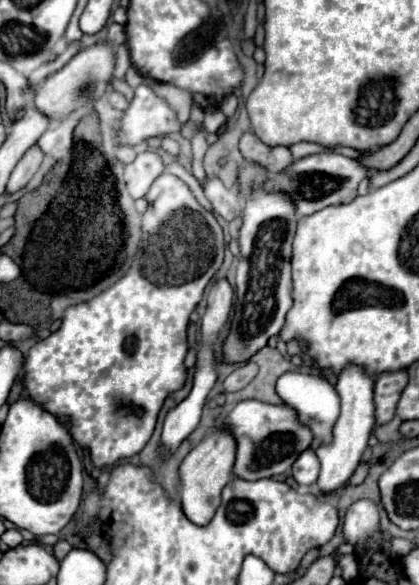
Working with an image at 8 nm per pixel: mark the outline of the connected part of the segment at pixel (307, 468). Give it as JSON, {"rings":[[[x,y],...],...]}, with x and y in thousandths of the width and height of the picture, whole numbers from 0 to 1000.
{"rings":[[[728,769],[699,793],[699,814],[714,827],[742,831],[757,824],[757,810],[761,810],[761,786],[752,769]]]}

